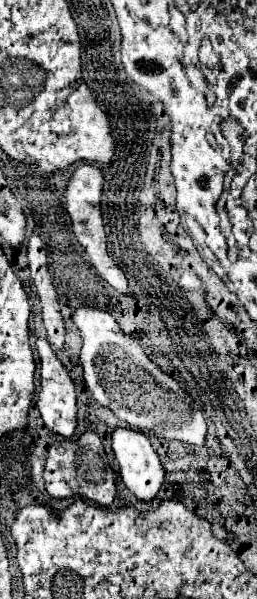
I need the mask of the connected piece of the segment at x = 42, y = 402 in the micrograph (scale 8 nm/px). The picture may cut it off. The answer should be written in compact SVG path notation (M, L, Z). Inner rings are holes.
M38 338L36 340L36 350L38 350L38 356L40 356L40 376L42 376L40 378L40 392L38 392L36 408L40 410L44 424L54 434L60 434L64 438L72 438L74 432L76 432L76 426L78 426L78 420L76 420L78 406L76 406L76 388L74 388L74 382L68 376L68 372L62 366L62 362L56 358L56 352L48 344L48 340Z

